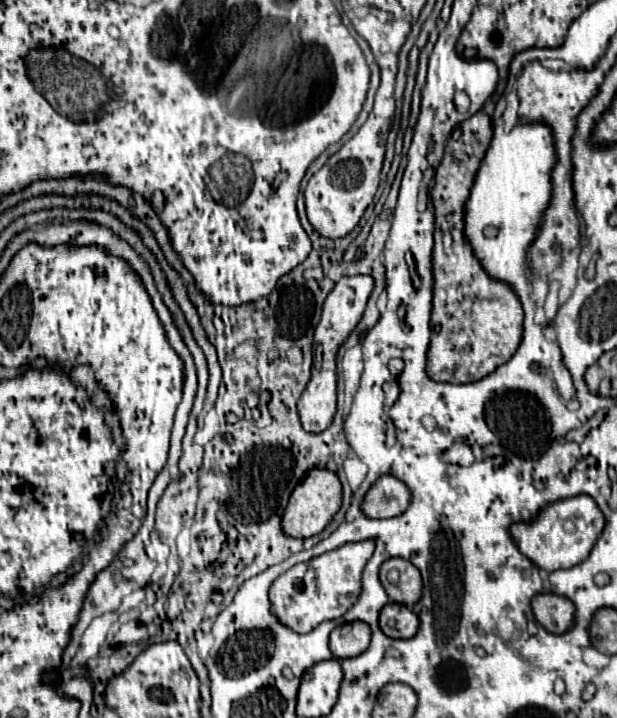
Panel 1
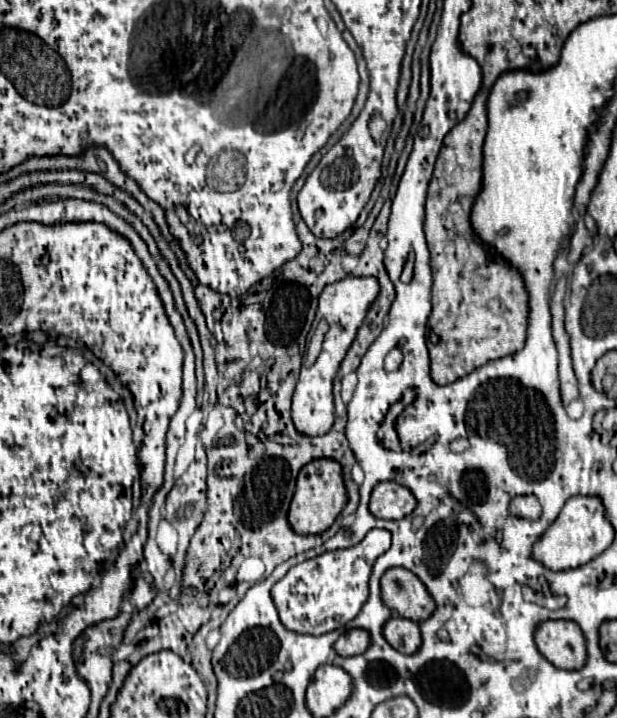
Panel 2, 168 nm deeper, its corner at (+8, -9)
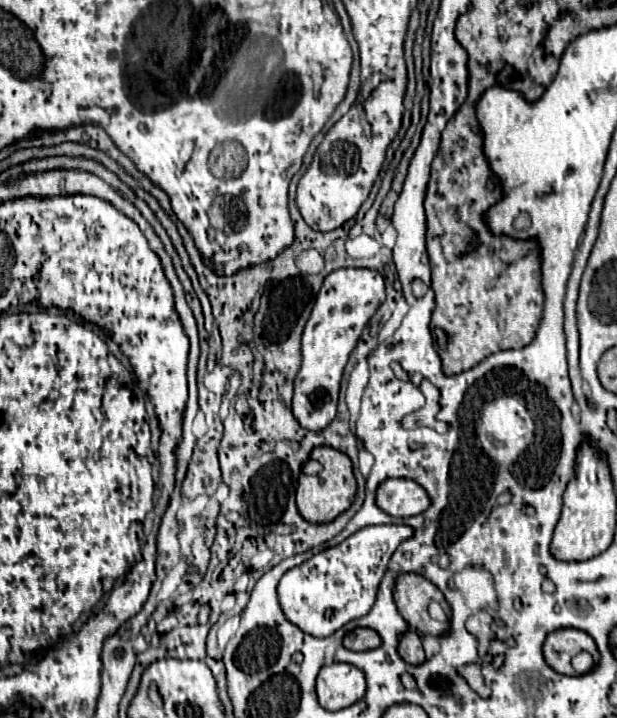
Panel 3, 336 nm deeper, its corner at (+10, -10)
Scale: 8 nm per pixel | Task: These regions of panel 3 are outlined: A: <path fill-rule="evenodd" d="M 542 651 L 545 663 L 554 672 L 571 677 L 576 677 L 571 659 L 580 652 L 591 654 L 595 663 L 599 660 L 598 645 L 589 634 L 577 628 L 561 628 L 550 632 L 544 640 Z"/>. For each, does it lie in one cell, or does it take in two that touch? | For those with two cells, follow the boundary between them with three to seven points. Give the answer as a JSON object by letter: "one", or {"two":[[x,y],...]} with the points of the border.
{"A":"one"}

